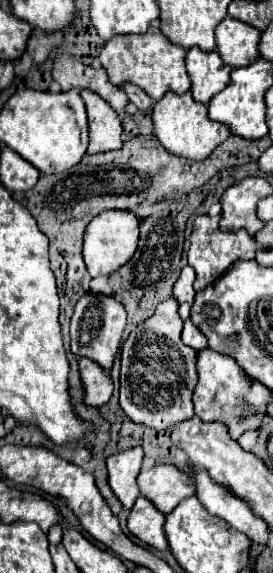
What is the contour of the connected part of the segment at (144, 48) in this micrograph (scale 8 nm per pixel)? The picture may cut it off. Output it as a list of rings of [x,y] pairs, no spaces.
[[[154,20],[150,24],[148,32],[142,36],[114,36],[114,40],[108,40],[100,54],[100,64],[104,66],[108,78],[112,84],[136,84],[142,88],[148,96],[154,100],[160,100],[166,92],[184,94],[190,90],[190,76],[186,72],[186,50],[182,46],[172,44],[166,36],[160,32],[160,22]]]

